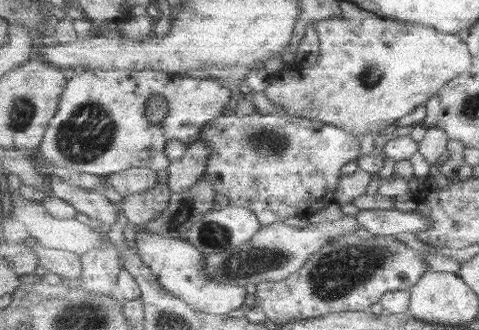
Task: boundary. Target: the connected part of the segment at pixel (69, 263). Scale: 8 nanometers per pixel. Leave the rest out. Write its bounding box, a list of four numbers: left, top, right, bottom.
[24,236,85,281]

